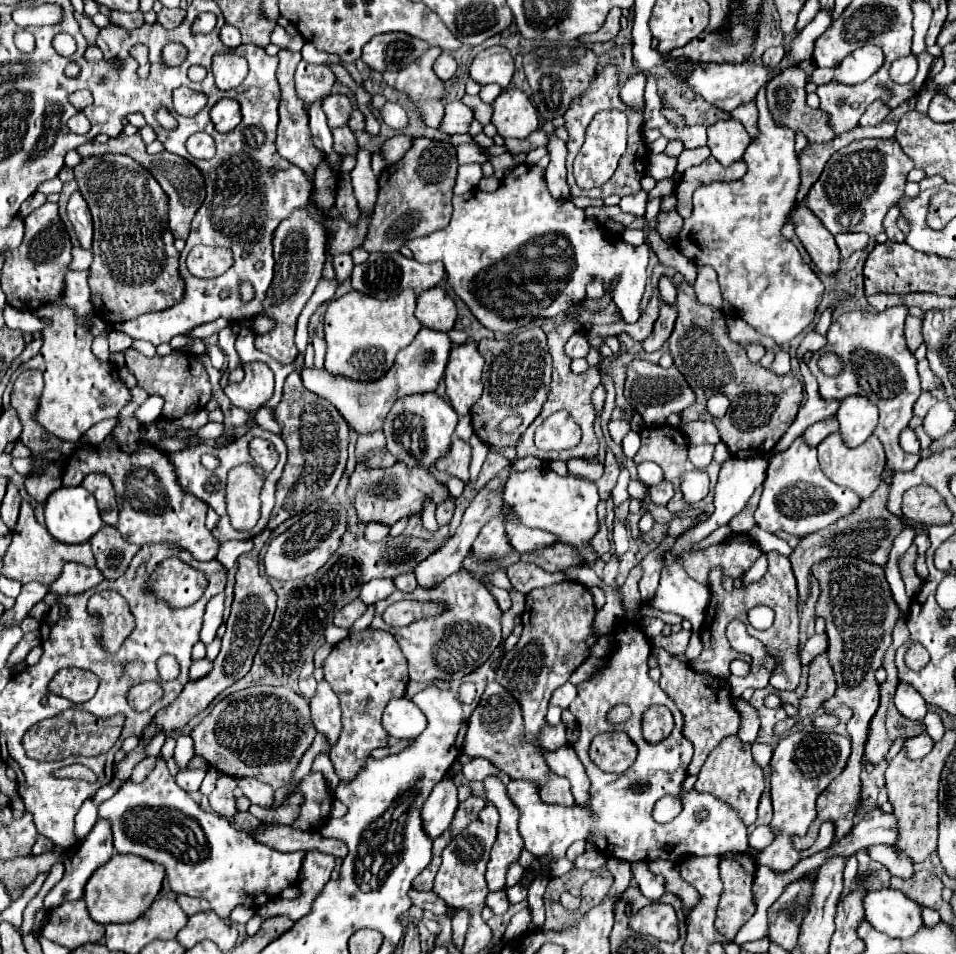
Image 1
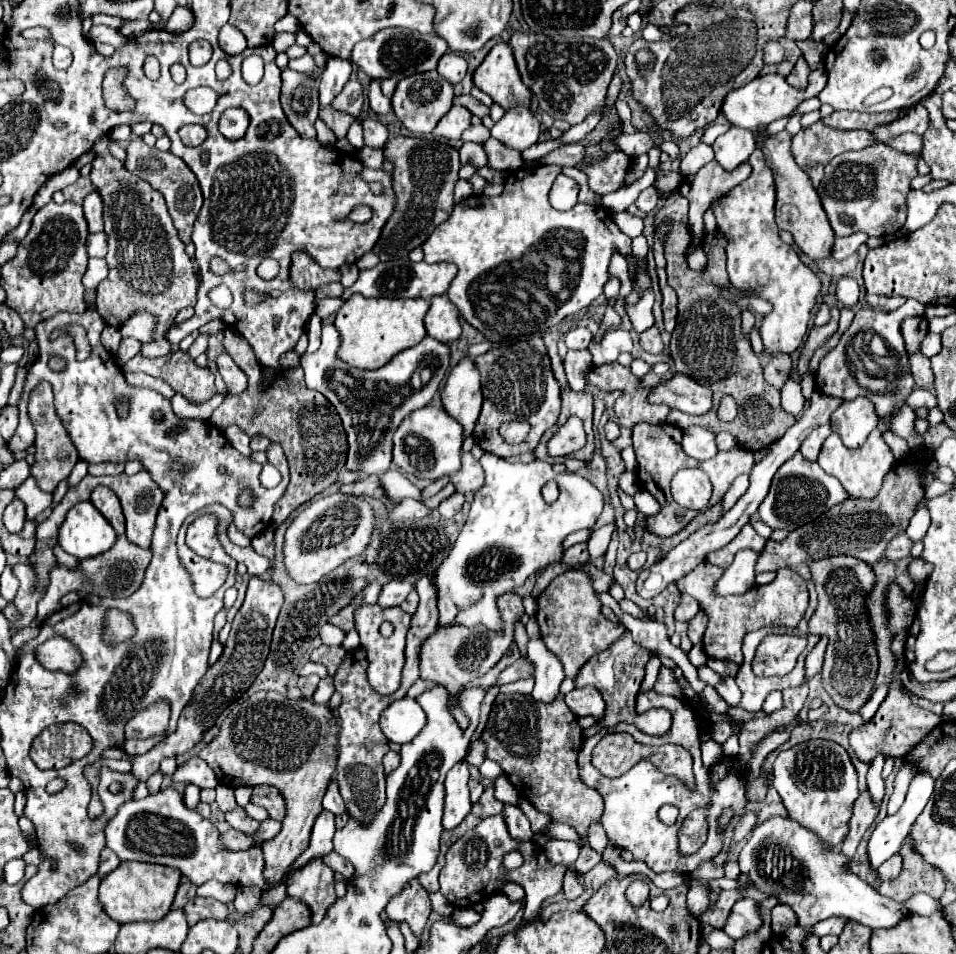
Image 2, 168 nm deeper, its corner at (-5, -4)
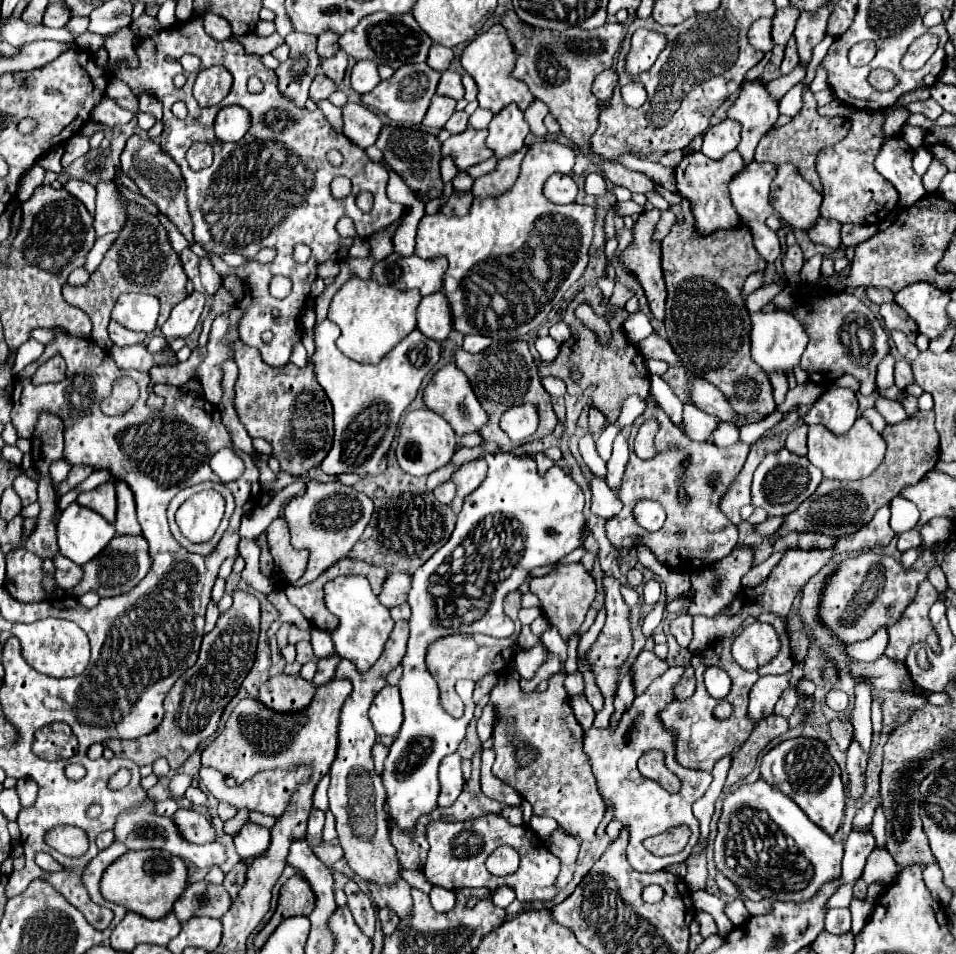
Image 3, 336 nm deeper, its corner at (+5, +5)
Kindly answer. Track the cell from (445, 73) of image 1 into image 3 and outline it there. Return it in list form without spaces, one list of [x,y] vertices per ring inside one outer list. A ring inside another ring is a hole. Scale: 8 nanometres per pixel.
[[[433,43],[433,47],[429,49],[429,57],[427,57],[427,63],[431,65],[431,69],[443,73],[451,65],[451,61],[453,61],[453,49]]]

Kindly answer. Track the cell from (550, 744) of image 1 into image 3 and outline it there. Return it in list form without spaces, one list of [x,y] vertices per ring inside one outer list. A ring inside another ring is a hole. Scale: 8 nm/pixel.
[[[553,675],[548,679],[547,691],[531,691],[525,693],[519,685],[515,685],[513,677],[501,677],[499,683],[493,687],[489,695],[489,703],[495,707],[495,727],[493,727],[493,751],[495,751],[495,763],[493,763],[493,775],[511,785],[521,793],[525,801],[531,803],[533,815],[539,817],[553,817],[561,825],[561,829],[581,841],[593,841],[595,829],[601,823],[605,815],[603,799],[597,791],[597,781],[589,769],[589,759],[581,751],[583,745],[583,729],[577,725],[577,719],[573,715],[573,709],[569,705],[569,697],[561,685],[565,675]]]

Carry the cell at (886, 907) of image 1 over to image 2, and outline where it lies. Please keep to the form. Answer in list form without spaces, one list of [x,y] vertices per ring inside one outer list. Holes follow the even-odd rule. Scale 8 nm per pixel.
[[[771,816],[753,830],[739,854],[739,868],[757,890],[791,906],[805,932],[829,916],[843,916],[877,930],[891,928],[909,914],[901,902],[881,896],[871,884],[857,878],[841,852],[825,846],[815,832],[789,816]]]

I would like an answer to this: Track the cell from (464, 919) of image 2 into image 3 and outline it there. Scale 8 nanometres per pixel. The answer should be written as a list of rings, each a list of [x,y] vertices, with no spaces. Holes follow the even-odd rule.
[[[433,887],[429,897],[431,897],[431,905],[437,913],[449,913],[455,907],[455,893],[451,893],[451,891]]]

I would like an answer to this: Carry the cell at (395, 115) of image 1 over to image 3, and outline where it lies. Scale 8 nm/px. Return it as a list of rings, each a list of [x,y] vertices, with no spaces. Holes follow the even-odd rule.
[[[357,61],[353,71],[351,71],[351,87],[357,93],[369,93],[371,89],[375,89],[379,85],[379,75],[377,75],[377,65],[373,65],[371,61]]]

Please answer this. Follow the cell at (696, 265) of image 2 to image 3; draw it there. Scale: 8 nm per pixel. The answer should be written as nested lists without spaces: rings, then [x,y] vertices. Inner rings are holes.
[[[701,151],[687,153],[683,157],[683,161],[675,167],[677,191],[681,193],[681,197],[689,199],[691,209],[693,209],[693,217],[695,217],[695,229],[699,235],[709,235],[717,229],[729,229],[729,227],[739,223],[739,217],[729,201],[727,185],[733,179],[733,175],[737,175],[741,171],[741,167],[743,167],[743,159],[737,151],[727,153],[719,161],[705,157]]]

